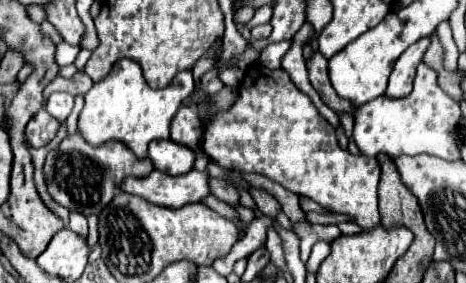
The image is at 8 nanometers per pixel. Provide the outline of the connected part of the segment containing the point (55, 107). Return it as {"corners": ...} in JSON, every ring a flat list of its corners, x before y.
{"corners":[[53,92,45,104,47,112,51,116,55,116,59,122,65,122,65,118,71,114,73,110,73,94,69,92]]}

